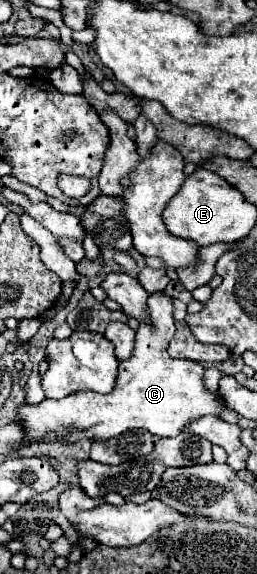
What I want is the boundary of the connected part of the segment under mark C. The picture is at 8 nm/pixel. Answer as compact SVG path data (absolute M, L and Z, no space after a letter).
M154 293L148 297L148 309L152 325L140 323L132 357L120 363L112 393L78 391L60 401L44 399L38 405L20 405L16 415L26 433L22 445L44 441L70 445L82 439L106 441L134 429L146 429L154 437L176 437L192 419L220 413L224 403L216 393L204 389L204 367L196 361L172 359L166 351L174 337L172 299L166 293Z

